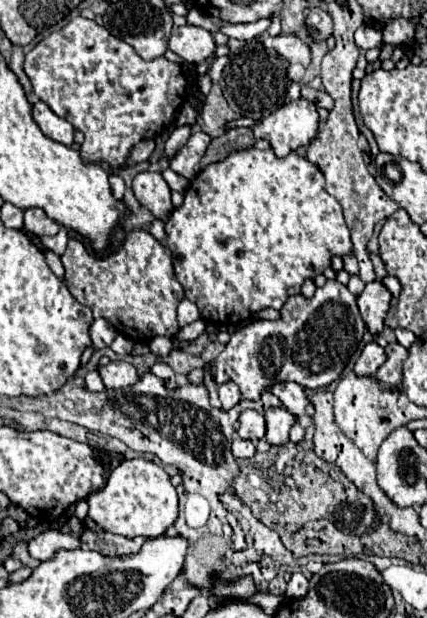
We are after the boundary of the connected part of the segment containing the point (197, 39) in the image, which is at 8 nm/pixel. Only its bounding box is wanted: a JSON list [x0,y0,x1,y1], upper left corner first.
[168,26,214,64]

